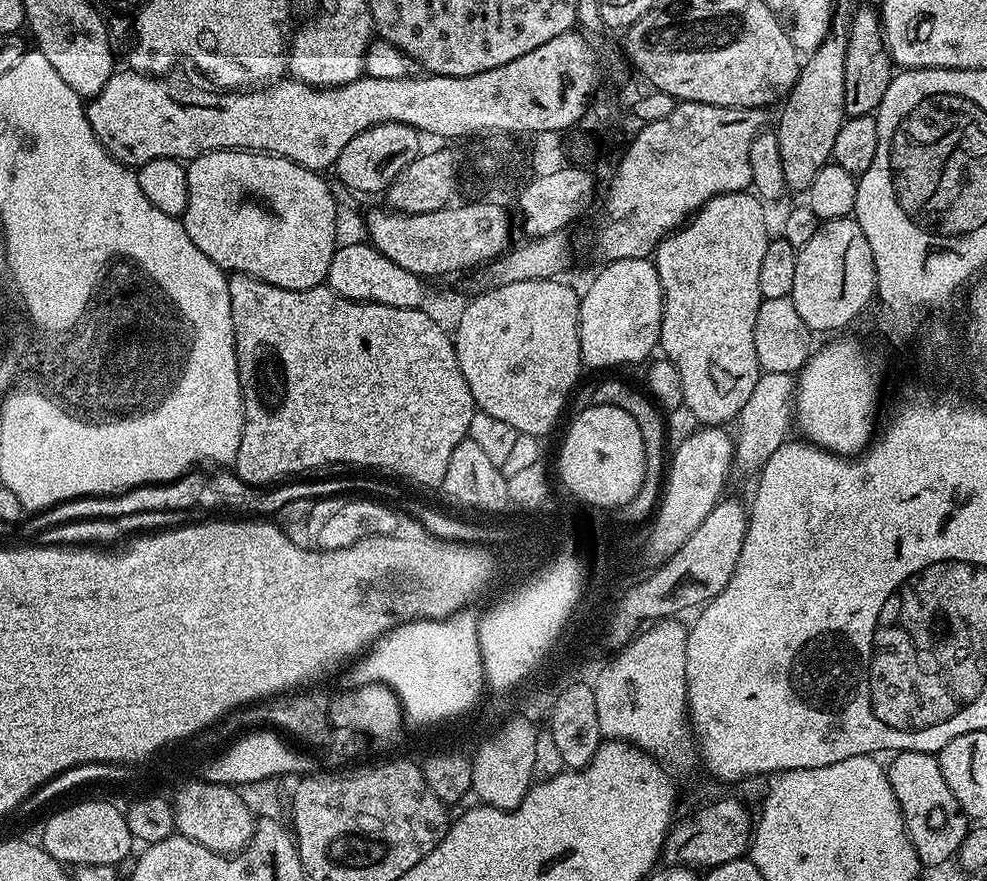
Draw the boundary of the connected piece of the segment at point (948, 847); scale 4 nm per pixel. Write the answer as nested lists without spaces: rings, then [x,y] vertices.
[[[897,752],[887,761],[888,781],[898,798],[902,810],[904,829],[918,854],[921,865],[945,863],[955,857],[962,838],[968,833],[970,821],[958,806],[946,778],[942,778],[942,766],[931,752]]]

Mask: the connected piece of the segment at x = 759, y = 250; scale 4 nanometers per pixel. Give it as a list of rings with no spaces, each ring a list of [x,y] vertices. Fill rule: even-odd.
[[[748,190],[731,192],[730,194],[722,194],[721,196],[710,198],[710,202],[703,204],[696,211],[695,216],[691,217],[687,223],[664,237],[654,253],[654,263],[658,270],[658,278],[660,279],[662,294],[664,295],[659,347],[662,349],[662,352],[664,348],[663,355],[670,362],[674,362],[674,366],[678,366],[678,370],[682,374],[684,408],[687,411],[692,411],[693,418],[700,420],[696,422],[704,426],[724,426],[729,422],[735,421],[739,417],[742,406],[746,406],[750,394],[754,391],[754,386],[758,386],[758,378],[762,369],[758,362],[758,353],[754,351],[754,318],[758,318],[758,310],[760,309],[762,299],[758,290],[758,269],[762,266],[762,258],[766,255],[766,246],[770,239],[768,224],[764,221],[763,207],[765,208],[765,205],[760,197]]]

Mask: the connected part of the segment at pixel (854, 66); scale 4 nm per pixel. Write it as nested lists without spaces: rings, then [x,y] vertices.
[[[875,7],[860,8],[850,16],[846,46],[846,66],[842,86],[844,87],[844,114],[870,116],[880,107],[894,75],[894,65],[887,48],[884,47],[884,29],[880,26],[880,14]]]

